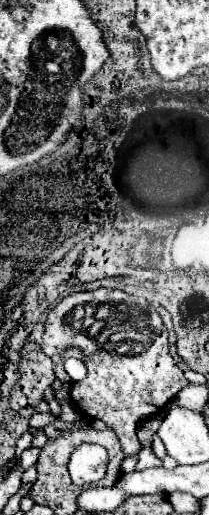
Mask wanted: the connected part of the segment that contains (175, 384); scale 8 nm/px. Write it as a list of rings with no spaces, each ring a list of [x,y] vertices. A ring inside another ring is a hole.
[[[100,288],[94,292],[80,292],[66,296],[46,318],[44,322],[44,338],[42,350],[48,356],[62,354],[66,348],[80,348],[86,356],[86,378],[80,382],[72,382],[70,398],[78,406],[84,418],[106,422],[120,438],[126,456],[140,450],[140,442],[136,438],[138,424],[154,414],[158,414],[182,388],[188,386],[184,372],[176,366],[174,358],[168,352],[168,332],[162,324],[158,312],[144,300],[130,296],[116,288]],[[76,320],[82,322],[80,328],[72,326]]]

